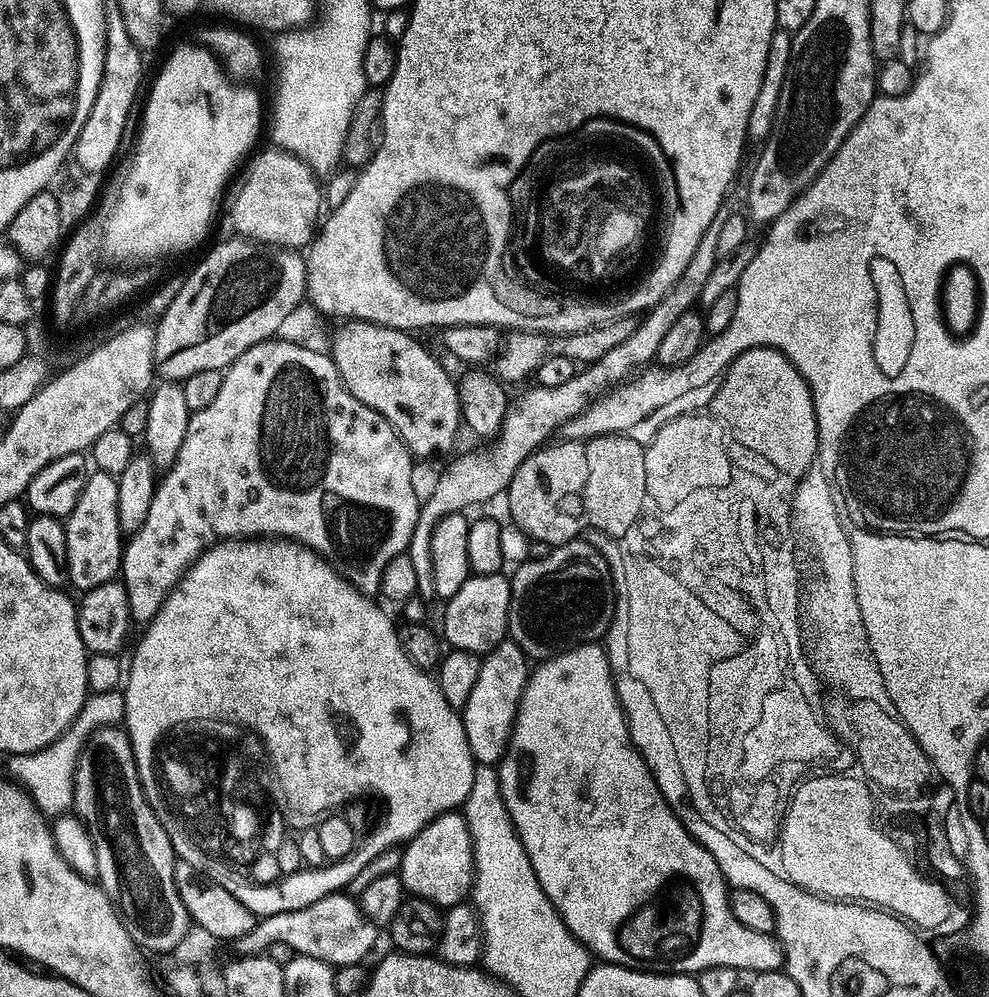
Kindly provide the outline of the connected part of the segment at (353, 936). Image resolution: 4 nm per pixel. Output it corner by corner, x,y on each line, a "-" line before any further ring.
343,891
322,898
302,910
290,910
290,913
286,945
292,948
293,953
320,959
331,966
360,964
363,956
376,944
376,925
368,921
359,903

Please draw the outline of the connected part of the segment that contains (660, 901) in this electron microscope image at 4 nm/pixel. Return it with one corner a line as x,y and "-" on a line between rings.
668,872
668,876
664,876
664,880
644,896
644,900
636,903
636,908
631,908
616,920
612,936
625,962
648,970
653,967
652,960
681,960
690,955
690,950
700,946
704,937
701,917
702,897
692,887
692,876
688,876
688,872

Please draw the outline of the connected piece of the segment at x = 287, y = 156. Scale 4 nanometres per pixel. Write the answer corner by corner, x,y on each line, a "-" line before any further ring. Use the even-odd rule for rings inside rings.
268,146
265,152
259,152
251,157
253,160
248,168
248,177
236,192
236,201
232,204
233,226
240,231
237,233
241,237
261,240
264,244
278,244
293,250
311,245
321,219
317,173
305,160
283,148

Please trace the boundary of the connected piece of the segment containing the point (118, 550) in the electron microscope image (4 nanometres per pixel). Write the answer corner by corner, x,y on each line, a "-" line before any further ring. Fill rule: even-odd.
93,471
89,475
88,480
84,484
84,489
82,494
78,498
78,502
74,506
74,510
70,515
66,517
66,523
64,524
64,529
66,530
66,558
68,559
68,579
70,581
71,587
77,588
77,593
83,594
89,592
94,586
102,586
109,582
115,581
117,579
118,573
122,568
122,533
120,530
120,522
118,520
118,486
116,485
117,477
106,474
105,472

